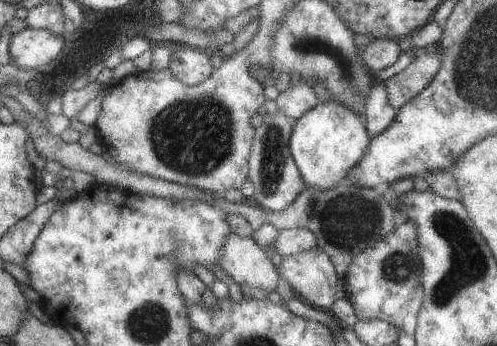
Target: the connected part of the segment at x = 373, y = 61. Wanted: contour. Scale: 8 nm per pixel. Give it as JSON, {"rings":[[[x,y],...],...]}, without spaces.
{"rings":[[[374,38],[361,47],[360,58],[372,73],[393,65],[400,54],[398,41]]]}

